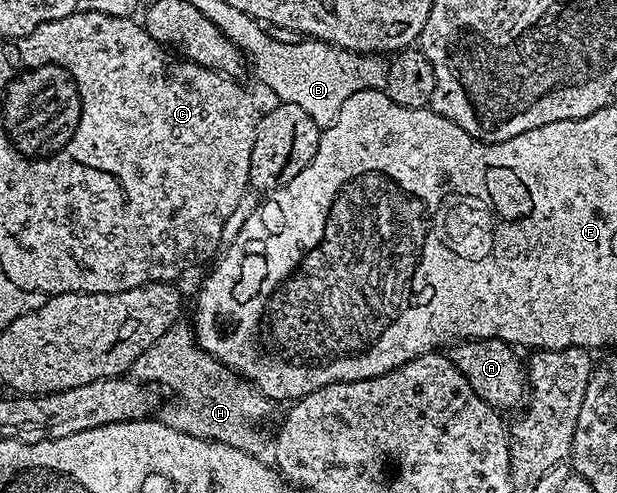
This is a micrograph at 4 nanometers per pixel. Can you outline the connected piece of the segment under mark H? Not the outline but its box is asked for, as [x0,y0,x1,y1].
[131,325,261,452]

